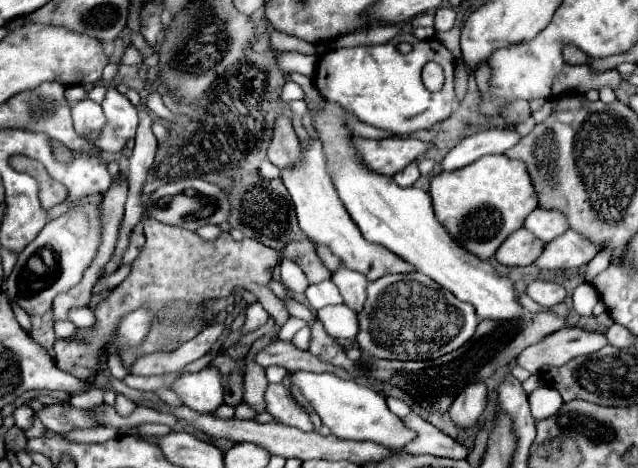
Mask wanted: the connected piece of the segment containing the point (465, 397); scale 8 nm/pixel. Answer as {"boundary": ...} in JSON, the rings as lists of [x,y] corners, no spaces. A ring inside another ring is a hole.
{"boundary":[[[483,382],[467,386],[449,408],[449,416],[455,426],[471,428],[479,422],[481,414],[487,408],[487,388]]]}

